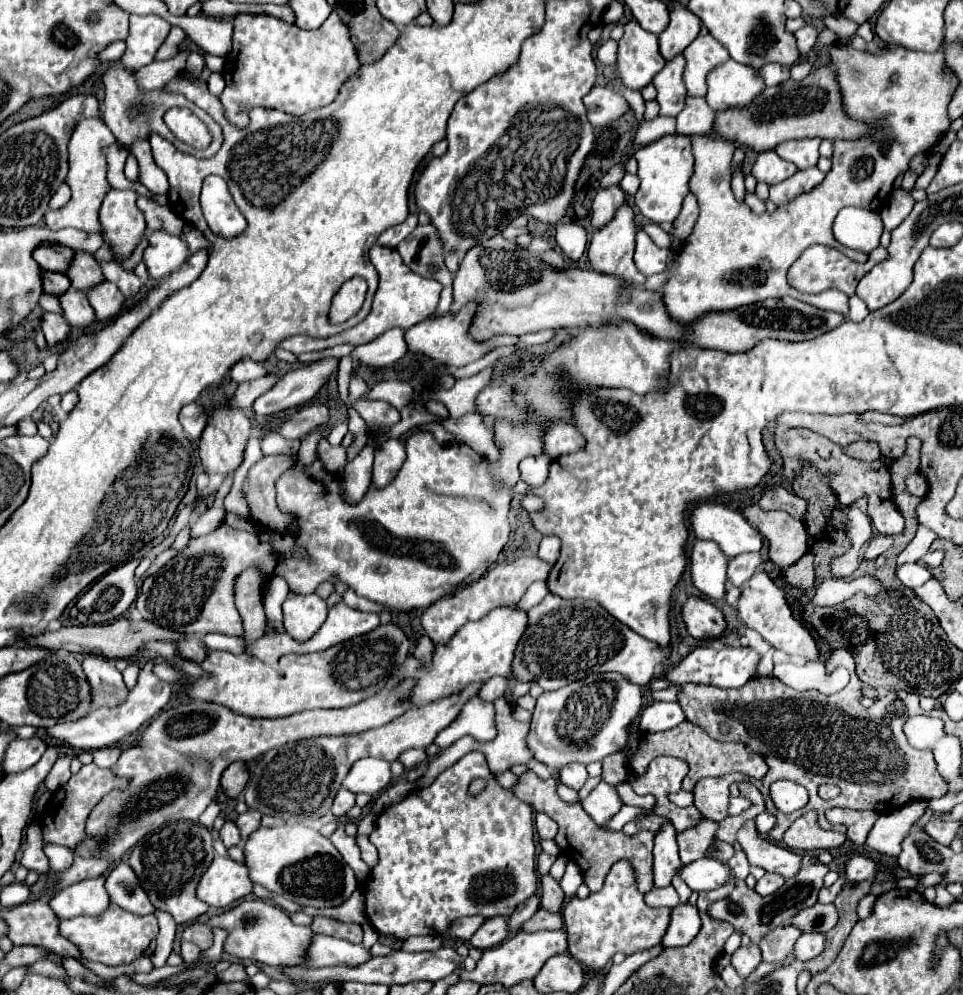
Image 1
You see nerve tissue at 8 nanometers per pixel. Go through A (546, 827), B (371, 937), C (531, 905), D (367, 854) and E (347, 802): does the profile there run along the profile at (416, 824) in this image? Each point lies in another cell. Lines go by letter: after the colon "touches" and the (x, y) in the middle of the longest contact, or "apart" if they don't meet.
A: touches (534, 820)
B: touches (373, 927)
C: touches (525, 900)
D: touches (377, 851)
E: apart

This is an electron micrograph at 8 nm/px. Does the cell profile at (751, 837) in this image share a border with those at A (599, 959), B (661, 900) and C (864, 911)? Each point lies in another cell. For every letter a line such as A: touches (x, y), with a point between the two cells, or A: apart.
A: apart
B: apart
C: apart

